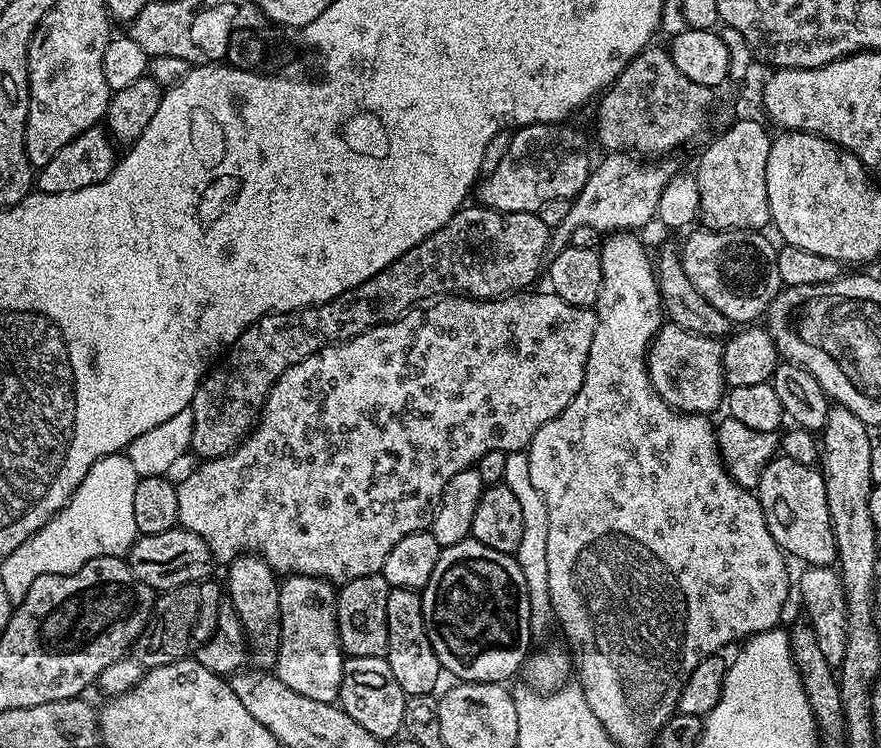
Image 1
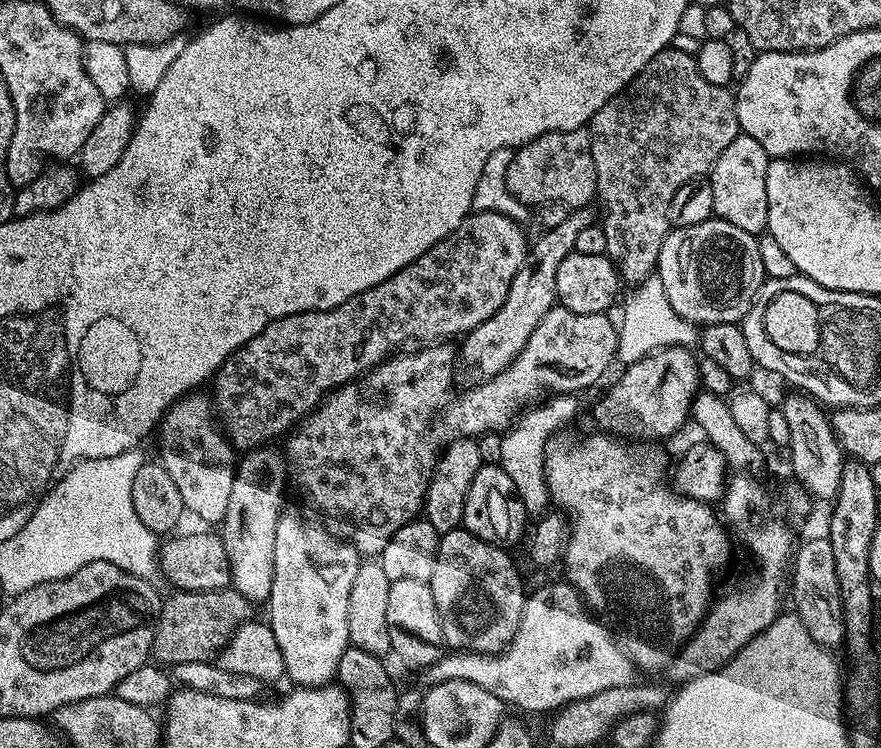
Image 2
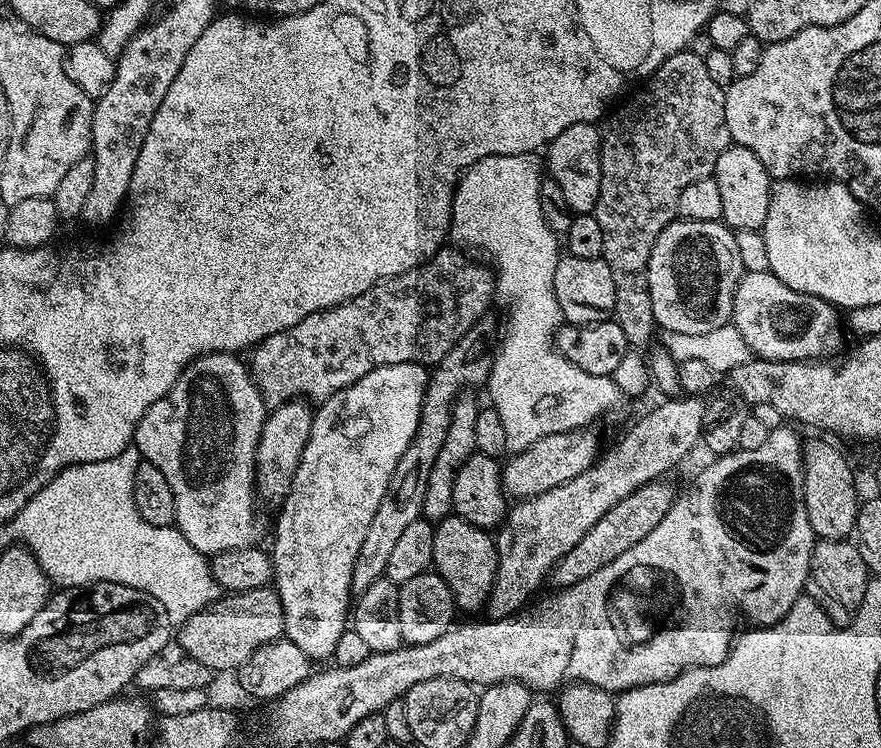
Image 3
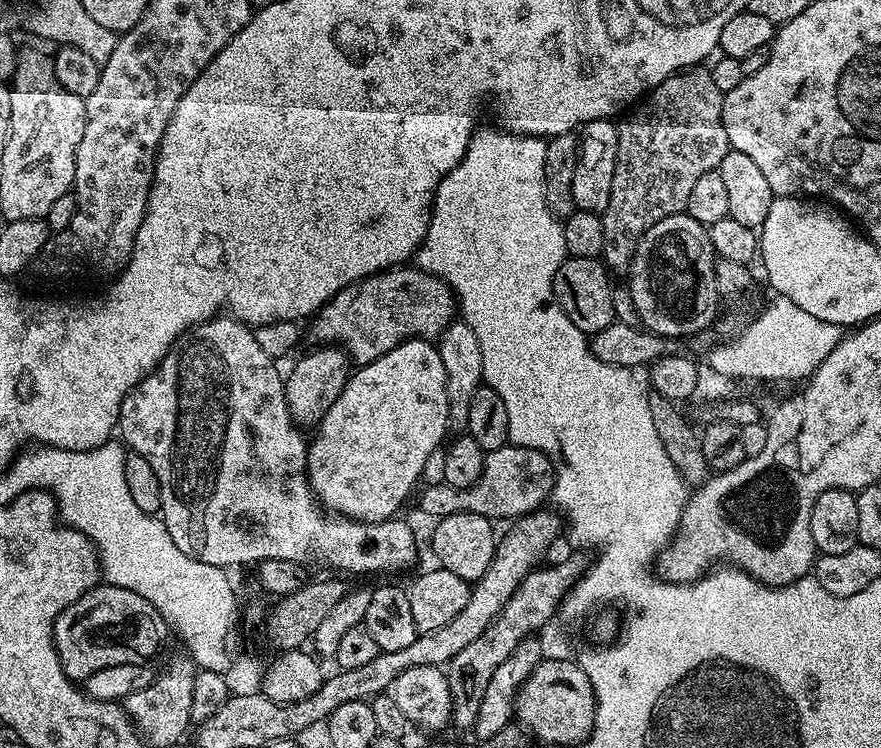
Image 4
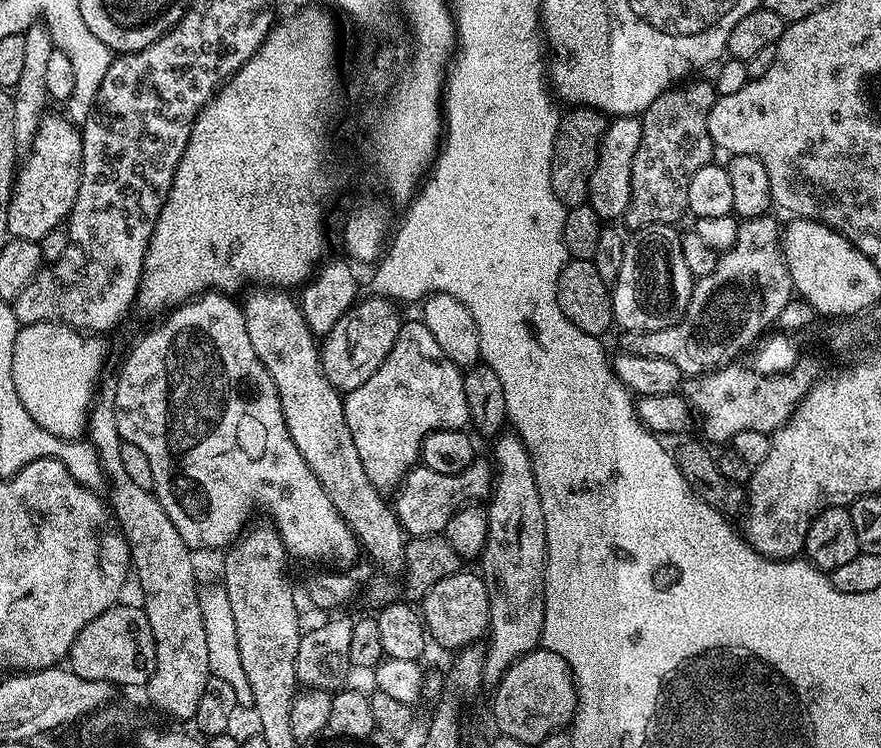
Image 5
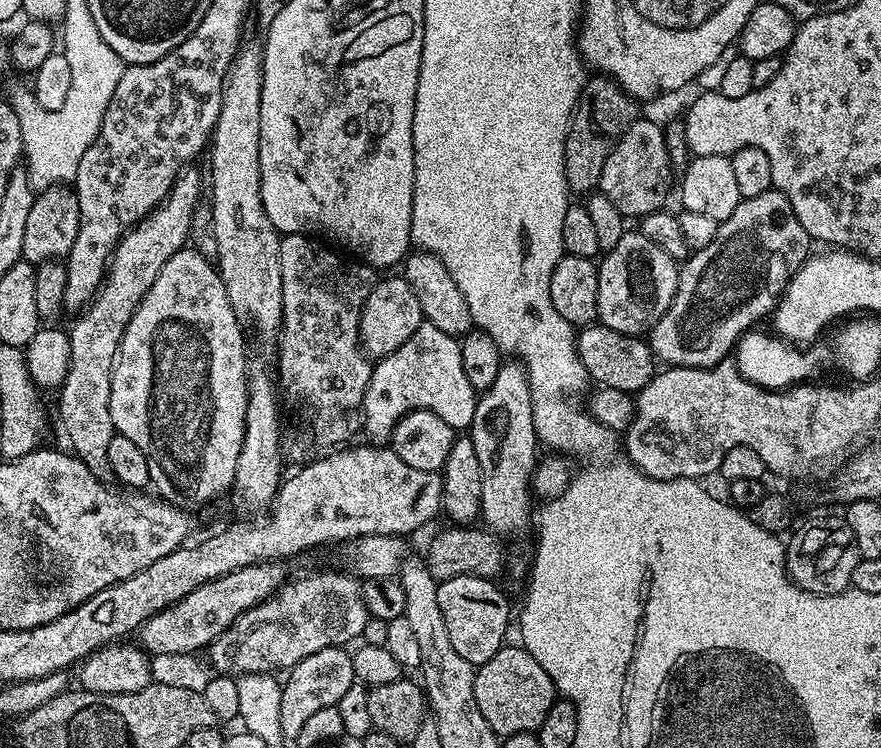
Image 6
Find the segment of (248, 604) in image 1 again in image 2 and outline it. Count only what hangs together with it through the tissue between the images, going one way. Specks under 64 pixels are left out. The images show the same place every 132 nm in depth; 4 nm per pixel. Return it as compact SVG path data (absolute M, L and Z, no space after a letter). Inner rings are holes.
M261 446L251 449L248 456L236 465L236 477L230 486L230 502L226 506L226 514L219 525L218 534L222 538L222 546L226 546L226 558L230 558L231 587L242 594L249 604L263 605L270 594L270 586L274 586L274 538L278 534L278 522L282 515L280 503L284 500L284 464L286 460L272 449L272 446Z

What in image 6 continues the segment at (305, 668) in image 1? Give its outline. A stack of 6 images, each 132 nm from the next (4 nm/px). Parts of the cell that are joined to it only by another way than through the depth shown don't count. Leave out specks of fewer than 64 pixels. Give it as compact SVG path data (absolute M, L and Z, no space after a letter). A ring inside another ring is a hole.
M427 322L418 326L398 350L375 361L372 377L366 386L362 409L362 428L369 441L384 442L391 437L394 426L408 412L430 410L442 422L457 429L469 427L474 418L478 393L470 386L462 371L462 350L459 339Z

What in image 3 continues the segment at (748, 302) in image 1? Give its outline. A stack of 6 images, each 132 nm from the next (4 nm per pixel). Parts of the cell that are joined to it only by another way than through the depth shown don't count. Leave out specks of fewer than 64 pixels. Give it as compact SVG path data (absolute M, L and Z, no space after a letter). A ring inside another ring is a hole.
M677 218L658 234L654 250L648 263L648 281L650 282L650 306L654 306L654 318L665 333L705 334L727 325L732 318L734 294L738 282L744 277L742 258L738 256L736 232L720 220L698 222Z

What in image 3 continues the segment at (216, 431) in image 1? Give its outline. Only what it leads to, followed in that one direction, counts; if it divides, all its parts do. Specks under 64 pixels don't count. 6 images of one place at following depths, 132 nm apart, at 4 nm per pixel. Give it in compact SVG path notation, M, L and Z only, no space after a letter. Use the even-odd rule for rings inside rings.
M445 246L417 268L391 276L388 280L379 280L377 284L370 286L370 290L338 306L310 314L302 318L302 322L294 322L294 326L278 330L278 334L270 334L260 341L250 352L252 382L259 399L268 406L284 404L297 398L323 402L338 390L358 382L358 378L370 374L370 370L384 364L439 364L470 329L481 323L484 311L492 304L492 296L497 295L493 269L487 263L475 264L474 261L451 252L450 248Z

